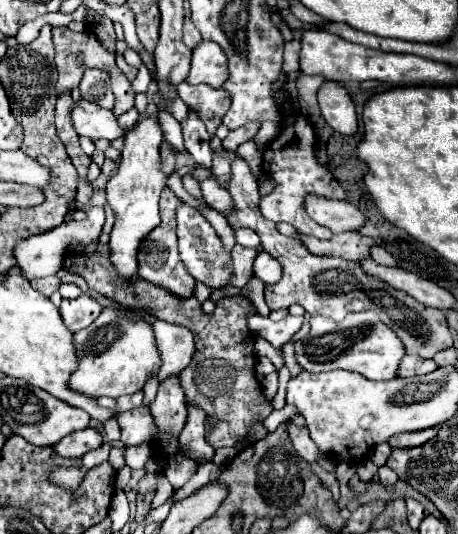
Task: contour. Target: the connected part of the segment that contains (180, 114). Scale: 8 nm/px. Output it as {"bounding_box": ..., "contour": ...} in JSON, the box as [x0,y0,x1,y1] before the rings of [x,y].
{"bounding_box":[168,98,188,124],"contour":[[[176,98],[174,102],[168,102],[168,110],[174,114],[174,118],[182,124],[188,116],[188,106],[184,106],[184,102],[180,98]]]}

